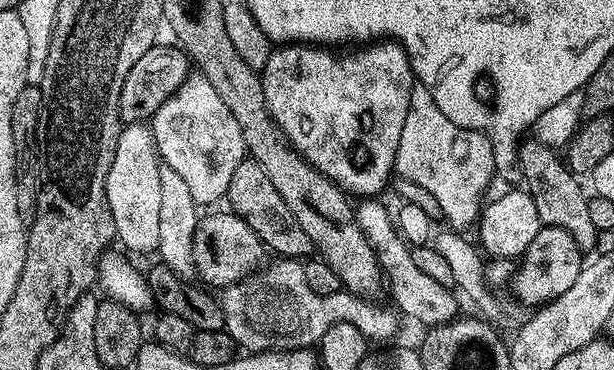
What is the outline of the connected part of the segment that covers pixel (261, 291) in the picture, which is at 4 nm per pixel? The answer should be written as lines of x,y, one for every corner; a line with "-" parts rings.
279,258
275,260
275,263
270,266
270,264
264,265
262,269
258,272
245,277
240,282
234,282
229,288
230,293
235,293
235,302
222,303
223,307
223,324
225,331
229,336
235,341
236,347
242,348
244,346
244,351
254,352
257,354
263,354
268,349
269,350
294,350
296,348
311,348
318,343
319,339
322,338
324,332
332,325
341,324
342,322
348,322
353,324
353,328
361,328
361,332
366,336
368,343
375,344
375,342
383,342
379,344
387,344
391,337
399,330
399,322
401,323
401,318
398,313
390,305
387,306
374,306
376,303
374,301
360,298
358,294
349,294
346,292
340,292
338,294
330,294
329,296
321,296
317,292
313,292
313,288
309,288
309,283
305,281
305,272
303,271
303,262
293,259
293,258

